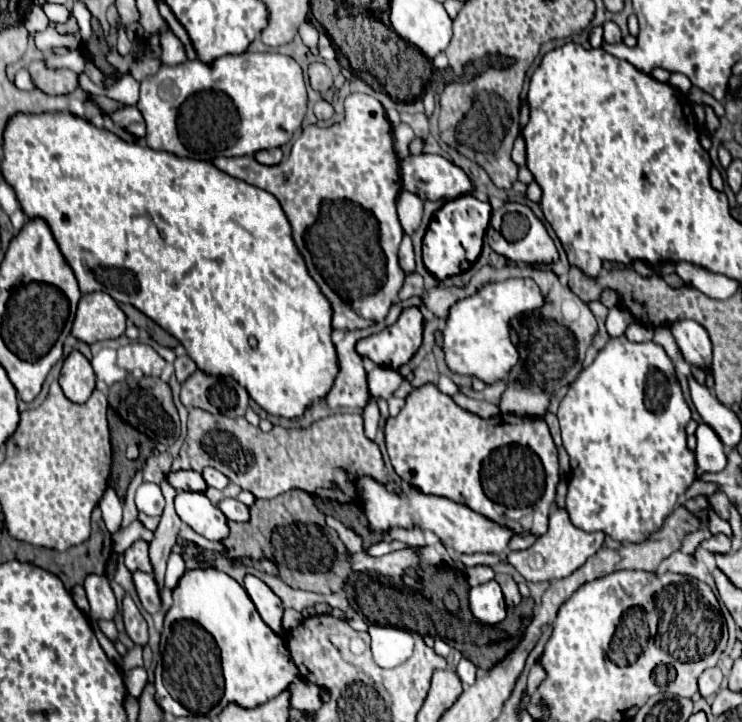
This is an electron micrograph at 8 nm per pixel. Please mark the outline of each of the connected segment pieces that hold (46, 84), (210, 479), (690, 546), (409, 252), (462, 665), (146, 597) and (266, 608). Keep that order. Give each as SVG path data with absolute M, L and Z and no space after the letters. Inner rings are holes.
M40 60L28 66L30 78L38 90L50 96L64 96L78 88L78 74L72 70L48 70Z
M204 468L202 470L202 478L204 478L204 482L208 484L208 486L212 486L212 488L226 488L228 486L228 478L222 474L222 472L218 472L216 468Z
M700 528L700 530L696 530L696 532L690 532L690 534L686 534L684 536L684 540L682 540L682 552L686 552L686 554L692 554L696 548L698 548L698 544L702 542L702 540L706 540L706 538L710 538L712 534L710 534L710 530L708 528Z
M408 234L402 238L400 250L398 250L398 258L400 258L400 266L402 266L402 270L404 270L406 274L410 274L410 272L414 272L414 270L416 270L416 266L414 266L412 240L410 240L410 236L408 236Z
M462 658L460 662L458 662L458 666L456 666L456 674L460 676L460 680L462 680L462 684L474 684L474 680L476 680L476 666L468 660L468 658Z
M132 572L132 582L134 582L134 588L140 598L142 608L148 610L150 614L156 614L162 604L160 604L158 586L154 582L154 576L146 574L146 572Z
M246 576L244 588L250 596L250 600L256 604L262 620L280 636L284 636L282 628L282 600L256 576Z

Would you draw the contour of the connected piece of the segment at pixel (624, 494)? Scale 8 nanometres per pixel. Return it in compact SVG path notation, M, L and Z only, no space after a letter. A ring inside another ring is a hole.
M626 336L610 338L608 344L598 352L596 360L586 370L580 372L576 382L570 384L570 390L568 390L568 394L564 396L564 400L560 402L560 408L558 408L558 420L560 420L560 428L562 428L564 448L570 454L570 466L572 466L572 480L570 480L570 486L568 486L566 508L570 512L572 524L586 530L586 532L602 530L602 532L606 532L608 536L612 536L614 540L620 540L620 542L646 540L646 536L650 536L650 532L654 532L662 526L666 516L670 516L670 512L676 508L678 498L684 496L686 488L696 478L696 458L694 458L694 452L690 452L688 446L686 446L686 432L684 432L686 424L690 422L690 408L684 402L684 396L682 396L682 390L680 390L680 384L678 384L678 378L676 378L674 364L672 364L670 356L656 342L636 344L636 342L626 340Z

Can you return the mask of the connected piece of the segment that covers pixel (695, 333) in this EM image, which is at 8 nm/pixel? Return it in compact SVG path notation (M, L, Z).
M678 320L670 324L670 332L688 364L702 370L712 364L712 342L702 324L696 320Z

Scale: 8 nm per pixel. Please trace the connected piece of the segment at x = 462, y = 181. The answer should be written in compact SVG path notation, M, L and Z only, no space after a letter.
M418 154L402 160L404 188L422 200L454 200L474 190L462 168L438 154Z

